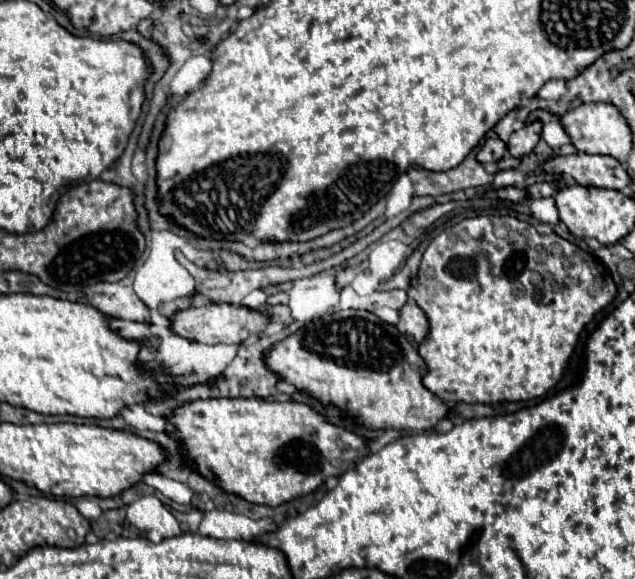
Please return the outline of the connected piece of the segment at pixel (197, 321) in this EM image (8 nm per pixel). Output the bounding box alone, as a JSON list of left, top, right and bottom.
[170,303,268,345]

